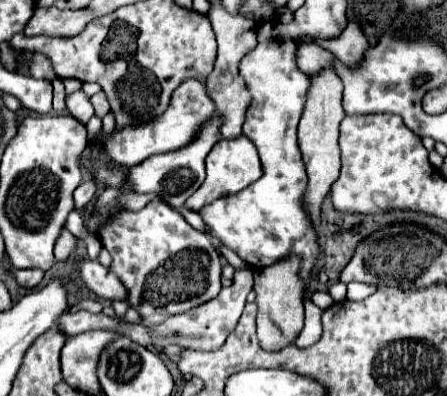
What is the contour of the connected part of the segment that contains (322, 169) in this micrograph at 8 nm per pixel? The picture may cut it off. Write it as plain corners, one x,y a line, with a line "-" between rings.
323,68
319,74
311,74
311,88
307,92
307,104
303,106
303,116
299,120
297,128
297,138
299,138
299,148
303,154
303,162
307,166
307,176
309,176
309,186
307,186
307,196
305,196
305,208
319,230
319,208
323,198
329,194
331,184
339,176
339,124
345,118
343,106
341,106
341,92
343,92
343,82
339,80
335,68

